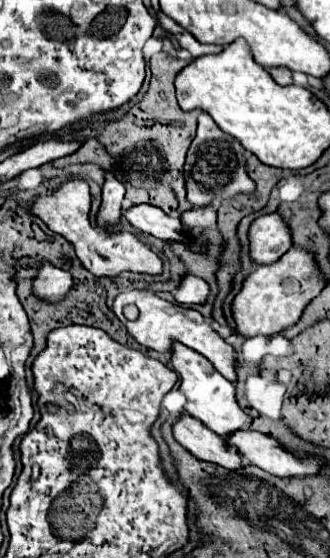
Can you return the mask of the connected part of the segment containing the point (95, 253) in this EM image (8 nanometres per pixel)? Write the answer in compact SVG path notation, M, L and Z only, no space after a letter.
M71 179L71 181L63 183L55 193L35 197L33 201L27 203L27 209L33 217L41 219L47 227L51 227L53 233L57 233L65 241L69 241L73 245L75 255L81 261L81 265L95 277L117 277L125 271L161 275L161 271L163 271L163 263L161 263L159 255L153 253L145 243L141 243L133 233L129 233L129 231L111 233L107 229L91 225L91 221L89 221L91 193L89 193L87 181L83 181L83 179Z

